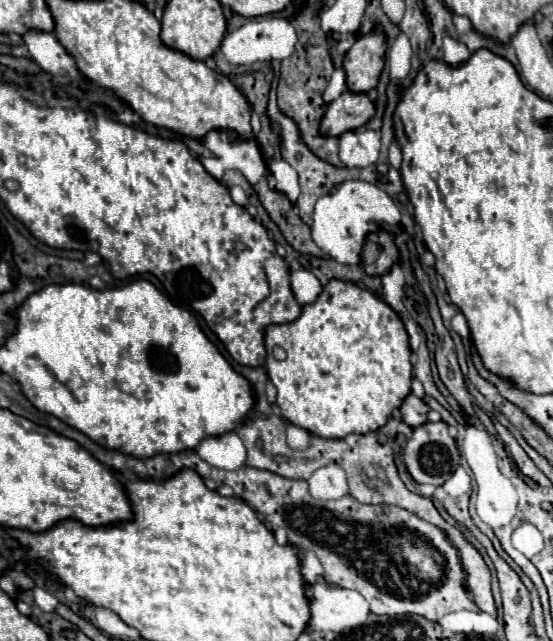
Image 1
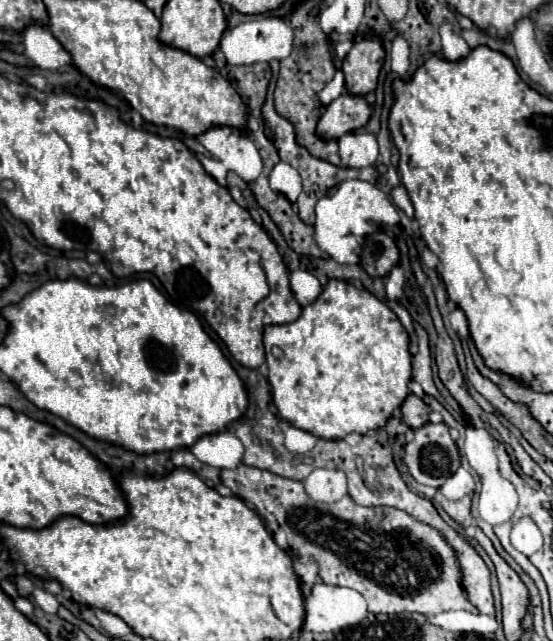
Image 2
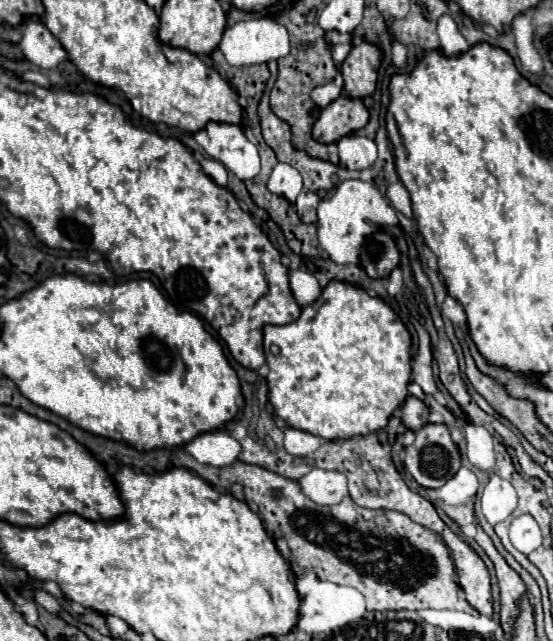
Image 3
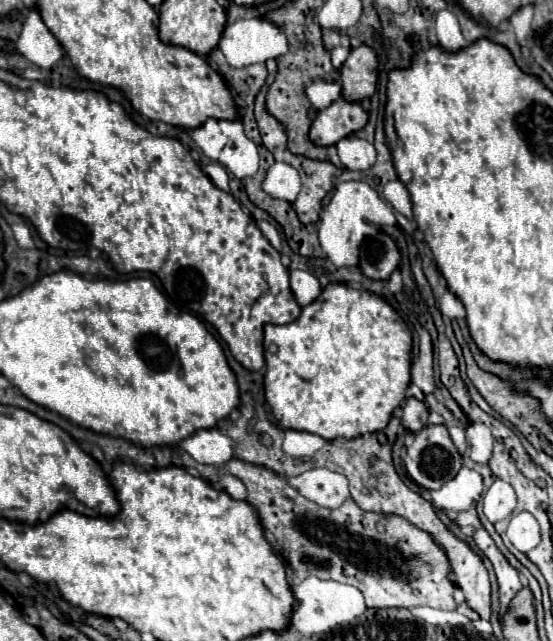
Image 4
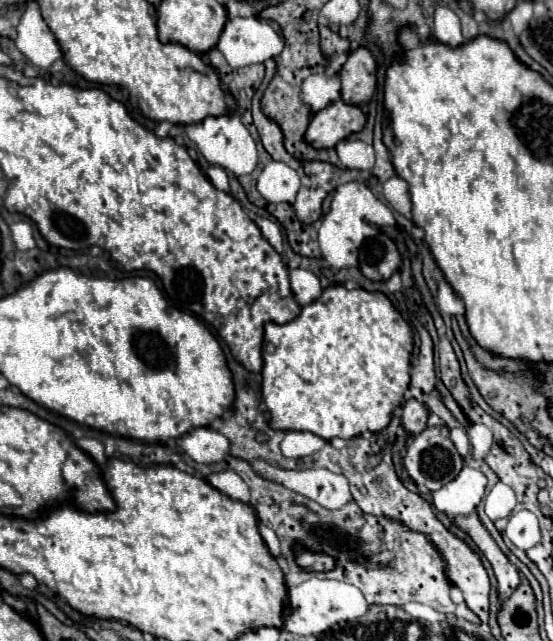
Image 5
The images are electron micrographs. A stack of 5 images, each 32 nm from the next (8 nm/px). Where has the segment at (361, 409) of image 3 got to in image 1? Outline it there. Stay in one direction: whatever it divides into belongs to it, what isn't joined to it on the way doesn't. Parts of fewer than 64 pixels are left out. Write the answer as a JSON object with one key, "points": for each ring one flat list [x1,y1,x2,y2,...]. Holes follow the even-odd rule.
{"points":[[340,282,338,286,330,286,328,294,320,294,314,304,304,306,300,318,294,322,268,326,264,342,268,350,268,376,278,390,276,404,288,422,308,430,310,434,318,434,322,438,344,438,352,432,368,434,384,426,392,410,400,408,404,396,410,394,412,364,406,328,400,316,384,300,356,286,354,282],[324,306,328,306,332,316,322,312],[274,346,282,346,286,350,284,362,278,362,273,357]]}

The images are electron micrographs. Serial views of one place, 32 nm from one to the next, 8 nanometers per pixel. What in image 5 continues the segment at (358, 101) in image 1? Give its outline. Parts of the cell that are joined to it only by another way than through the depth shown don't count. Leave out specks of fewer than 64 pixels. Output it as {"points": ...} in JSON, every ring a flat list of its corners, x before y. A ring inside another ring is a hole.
{"points":[[336,100,328,108,316,112,308,126,306,140,314,148,332,148,350,134,360,132,364,124,366,114,360,110,360,106]]}

